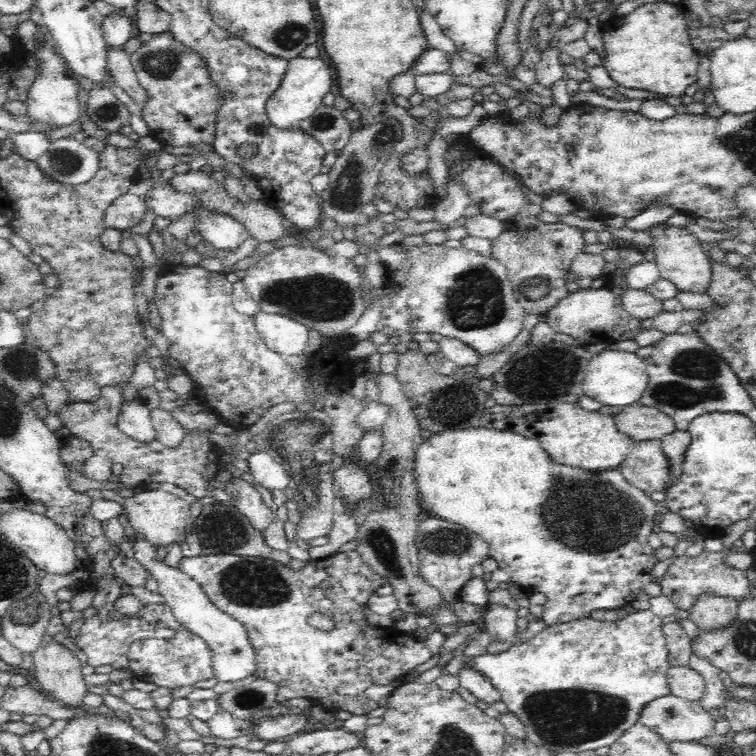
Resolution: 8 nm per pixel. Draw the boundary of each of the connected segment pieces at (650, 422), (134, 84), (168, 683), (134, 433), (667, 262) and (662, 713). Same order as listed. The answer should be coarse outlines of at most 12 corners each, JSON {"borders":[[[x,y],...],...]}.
{"borders":[[[634,403],[614,415],[618,432],[635,443],[661,440],[674,420]],[[110,51],[117,86],[144,108],[150,95],[139,83],[130,54]],[[147,604],[166,639],[132,643],[129,669],[171,689],[213,677],[210,650],[166,604]],[[123,398],[118,429],[140,442],[155,439],[148,407]],[[657,225],[660,277],[680,293],[707,294],[715,262],[686,228]],[[676,695],[647,704],[639,721],[672,747],[714,736],[715,716]]]}

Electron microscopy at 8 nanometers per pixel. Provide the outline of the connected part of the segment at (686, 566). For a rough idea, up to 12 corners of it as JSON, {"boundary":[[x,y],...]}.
{"boundary":[[721,552],[674,558],[662,595],[688,616],[700,598],[742,602],[749,575]]}

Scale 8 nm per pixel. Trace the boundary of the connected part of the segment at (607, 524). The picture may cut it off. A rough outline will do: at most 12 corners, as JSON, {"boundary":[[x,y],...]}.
{"boundary":[[446,430],[416,453],[428,517],[548,598],[631,605],[657,502],[536,439]]}

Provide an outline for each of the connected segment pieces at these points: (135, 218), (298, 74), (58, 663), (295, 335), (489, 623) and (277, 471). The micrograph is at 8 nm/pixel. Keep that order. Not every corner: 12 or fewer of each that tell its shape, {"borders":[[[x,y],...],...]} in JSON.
{"borders":[[[126,193],[105,210],[104,226],[130,231],[144,220],[144,196]],[[295,57],[266,100],[272,128],[294,132],[334,79],[324,60]],[[45,635],[32,657],[48,698],[83,705],[89,684],[68,648]],[[281,314],[251,317],[260,339],[287,358],[306,348],[307,326]],[[490,602],[485,630],[498,639],[517,633],[517,608]],[[266,451],[249,458],[254,483],[282,491],[290,478],[286,468]]]}

